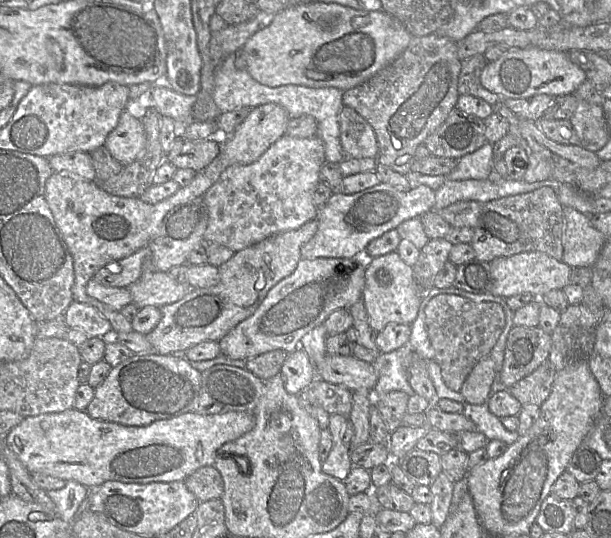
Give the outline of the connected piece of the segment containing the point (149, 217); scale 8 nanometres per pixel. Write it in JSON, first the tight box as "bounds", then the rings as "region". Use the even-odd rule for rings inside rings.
{"bounds":[45,172,213,333],"region":[[[53,172],[45,184],[45,198],[73,257],[73,301],[94,307],[109,321],[113,333],[133,331],[131,322],[119,311],[113,310],[86,293],[87,283],[103,266],[126,258],[147,247],[169,211],[194,198],[204,197],[213,184],[212,179],[204,172],[196,172],[192,181],[179,188],[175,194],[158,203],[149,204],[140,198],[111,195],[105,192],[97,181],[88,181],[70,174]]]}

